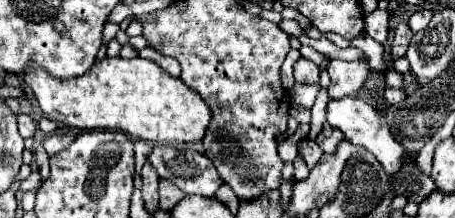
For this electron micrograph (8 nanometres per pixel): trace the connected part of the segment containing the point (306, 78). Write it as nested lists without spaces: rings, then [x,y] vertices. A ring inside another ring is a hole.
[[[300,57],[294,63],[294,79],[296,79],[296,83],[302,83],[302,85],[318,83],[318,77],[320,77],[320,71],[318,71],[318,67],[312,61]]]

